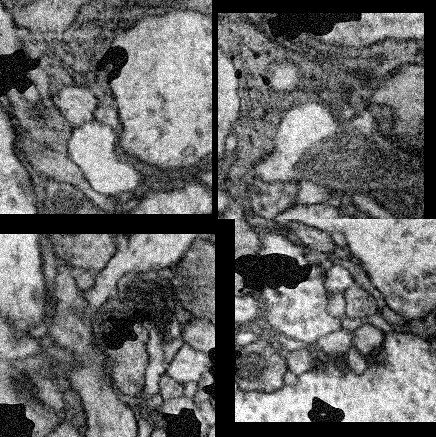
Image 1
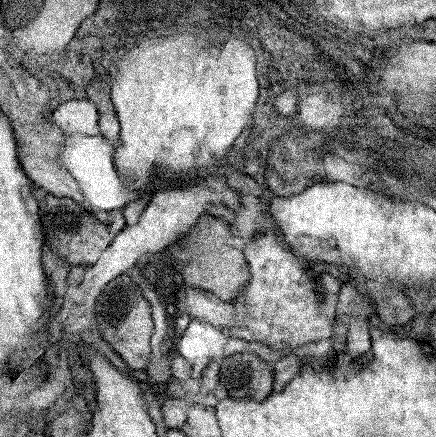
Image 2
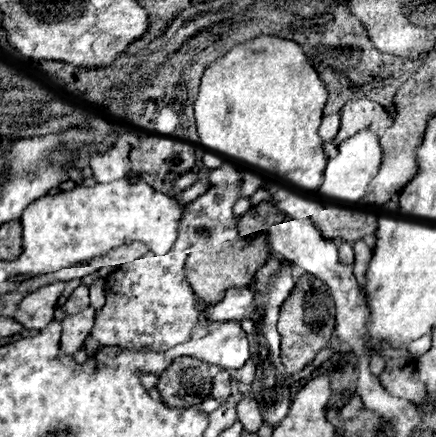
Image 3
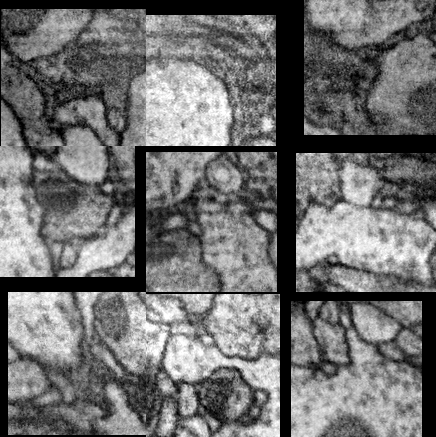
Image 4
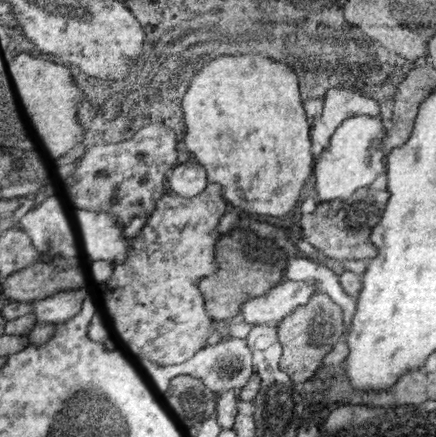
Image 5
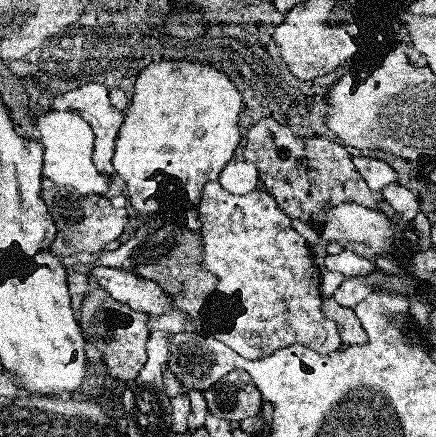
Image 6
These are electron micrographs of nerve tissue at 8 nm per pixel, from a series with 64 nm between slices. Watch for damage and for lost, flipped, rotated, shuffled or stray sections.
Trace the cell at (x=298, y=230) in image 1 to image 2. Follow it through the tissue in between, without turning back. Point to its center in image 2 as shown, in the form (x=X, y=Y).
(x=313, y=249)

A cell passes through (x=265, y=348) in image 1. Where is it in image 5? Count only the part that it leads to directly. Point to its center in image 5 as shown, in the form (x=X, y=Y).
(x=186, y=404)

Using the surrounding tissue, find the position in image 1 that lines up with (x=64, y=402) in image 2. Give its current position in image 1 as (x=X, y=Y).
(x=55, y=427)

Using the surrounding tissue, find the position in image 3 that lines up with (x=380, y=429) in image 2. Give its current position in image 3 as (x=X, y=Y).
(x=49, y=432)

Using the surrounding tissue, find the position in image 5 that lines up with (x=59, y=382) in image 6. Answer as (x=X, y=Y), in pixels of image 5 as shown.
(x=367, y=387)

